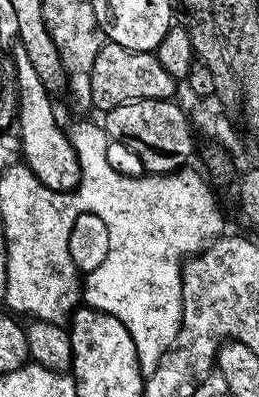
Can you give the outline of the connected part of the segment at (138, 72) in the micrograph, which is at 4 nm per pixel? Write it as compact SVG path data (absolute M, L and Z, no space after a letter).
M106 40L99 47L99 55L95 55L95 64L91 66L91 99L94 110L108 111L139 99L167 101L174 96L176 89L179 89L178 81L163 71L163 63L159 63L156 52L131 51L127 47L119 47L119 43Z

